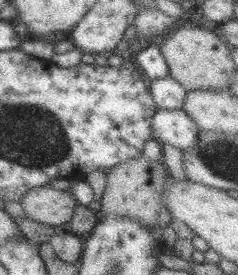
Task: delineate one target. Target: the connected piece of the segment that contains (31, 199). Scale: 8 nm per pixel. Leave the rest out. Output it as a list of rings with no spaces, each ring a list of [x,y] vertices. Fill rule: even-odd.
[[[49,185],[39,186],[23,194],[19,199],[24,217],[31,221],[62,229],[71,219],[76,199],[67,190],[53,189]]]

